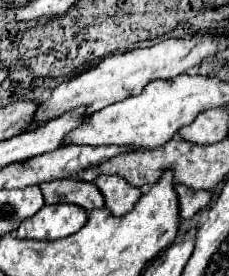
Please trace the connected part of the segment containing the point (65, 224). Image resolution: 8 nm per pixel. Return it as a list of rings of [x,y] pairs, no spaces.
[[[75,204],[43,206],[35,216],[23,220],[17,238],[25,240],[59,240],[75,234],[87,222],[87,212]]]

